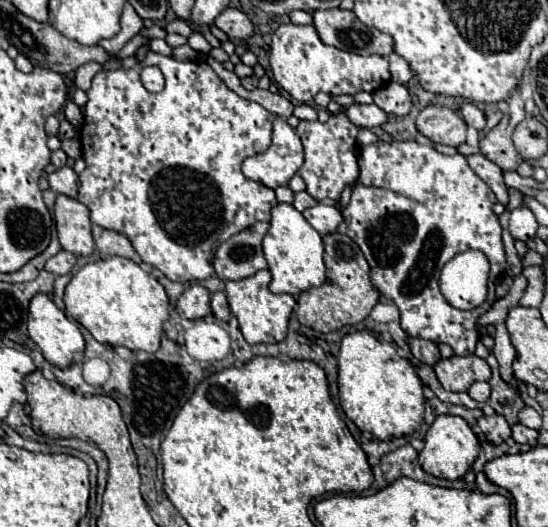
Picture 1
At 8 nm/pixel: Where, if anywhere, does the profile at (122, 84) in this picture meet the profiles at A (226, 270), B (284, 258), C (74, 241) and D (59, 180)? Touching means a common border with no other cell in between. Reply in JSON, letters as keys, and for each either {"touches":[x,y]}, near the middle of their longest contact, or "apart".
{"A":{"touches":[230,237]},"B":{"touches":[270,212]},"C":{"touches":[87,209]},"D":{"touches":[78,186]}}

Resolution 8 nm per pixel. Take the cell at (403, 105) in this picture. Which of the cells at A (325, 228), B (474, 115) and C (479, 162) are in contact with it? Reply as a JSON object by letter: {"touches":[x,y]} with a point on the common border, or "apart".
{"A":"apart","B":"apart","C":"apart"}

